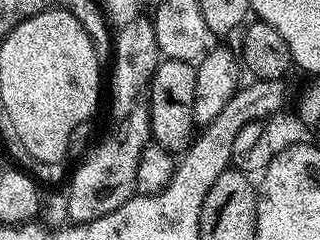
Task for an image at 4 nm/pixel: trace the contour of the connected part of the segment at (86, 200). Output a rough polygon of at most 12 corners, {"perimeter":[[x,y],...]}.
{"perimeter":[[155,25],[113,35],[111,128],[71,175],[68,220],[136,194],[151,138]]}

